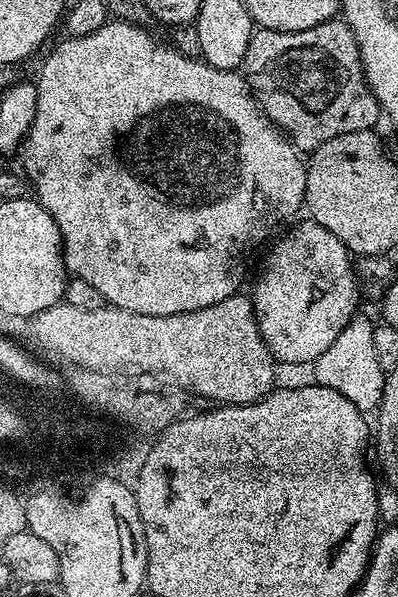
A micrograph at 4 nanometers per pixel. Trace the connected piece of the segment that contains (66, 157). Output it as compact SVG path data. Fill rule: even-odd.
M110 20L103 28L99 28L99 32L91 32L91 36L66 37L65 42L59 43L46 56L41 75L35 78L35 120L29 135L23 140L19 159L30 184L37 189L37 201L53 217L55 224L59 224L66 271L74 278L87 280L87 284L91 284L91 288L95 288L95 292L99 292L108 305L118 306L127 312L139 312L143 316L175 316L183 312L195 312L199 308L211 308L211 304L219 304L219 300L227 300L242 289L245 265L253 254L253 246L263 245L265 237L276 226L283 225L300 210L302 213L305 206L307 162L297 147L269 121L251 93L249 83L237 70L217 70L201 58L185 58L173 45L165 43L164 46L156 42L143 27L136 22ZM203 190L213 190L213 194L219 194L219 210L221 218L225 216L225 222L195 226L195 222L203 222ZM229 214L235 216L235 222L227 220Z

